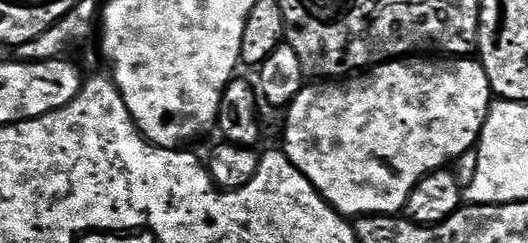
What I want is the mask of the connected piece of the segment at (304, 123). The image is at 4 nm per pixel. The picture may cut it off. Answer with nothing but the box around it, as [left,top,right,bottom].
[285,57,492,217]

